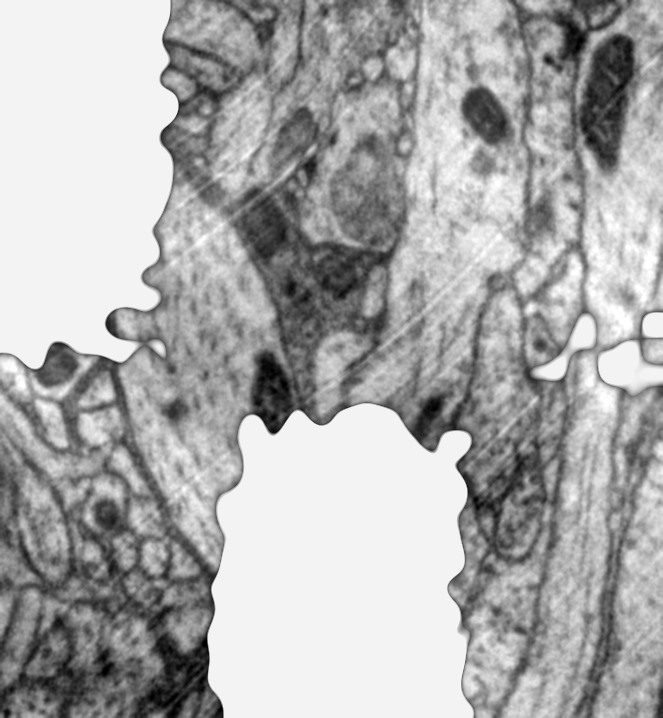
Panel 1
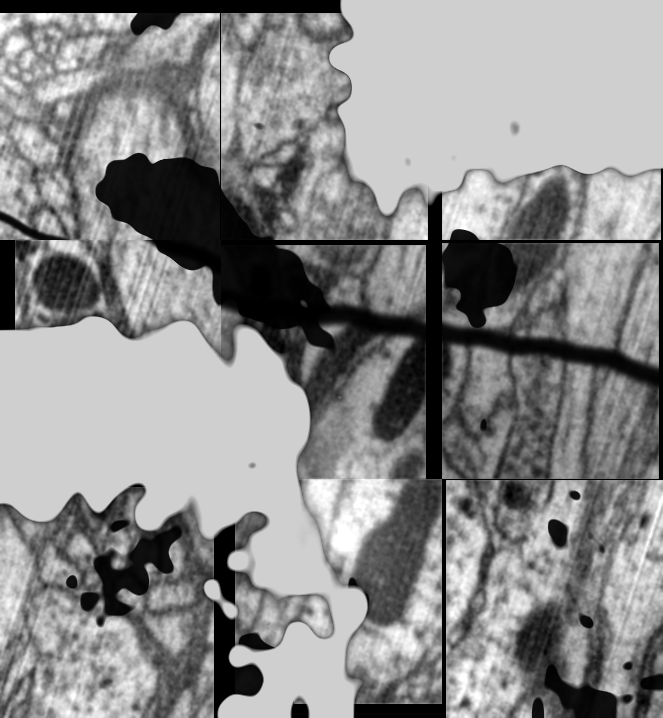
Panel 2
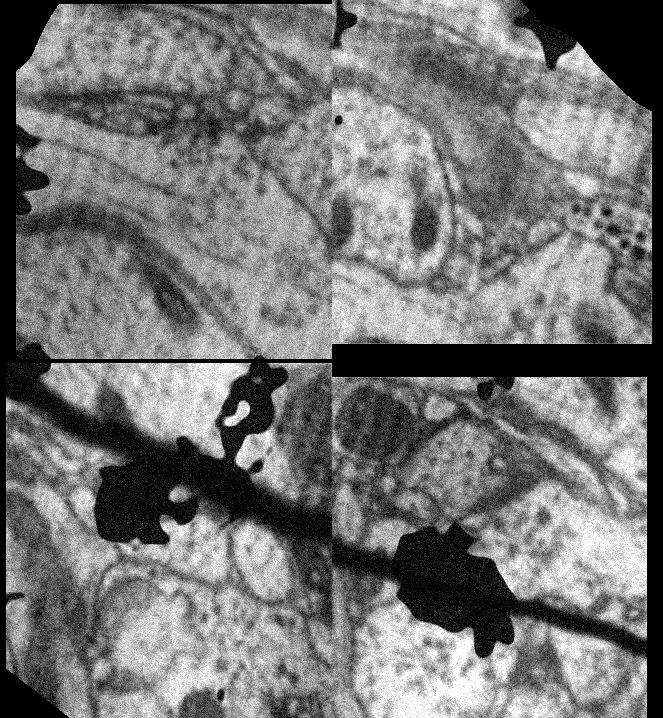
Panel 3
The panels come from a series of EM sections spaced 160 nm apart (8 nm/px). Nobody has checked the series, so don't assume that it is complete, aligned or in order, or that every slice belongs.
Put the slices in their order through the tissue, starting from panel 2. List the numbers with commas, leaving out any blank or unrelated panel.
2, 1, 3

